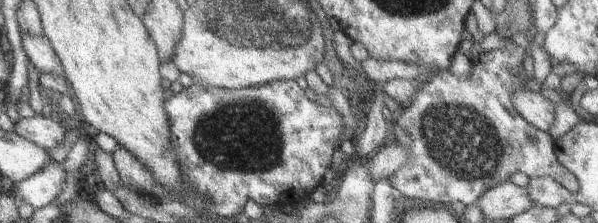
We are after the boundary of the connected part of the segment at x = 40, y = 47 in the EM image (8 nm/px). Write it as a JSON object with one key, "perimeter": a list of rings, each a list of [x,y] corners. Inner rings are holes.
{"perimeter":[[[19,29],[19,36],[23,52],[39,74],[51,72],[55,76],[62,76],[57,56],[53,53],[49,40],[43,34],[27,34]]]}

